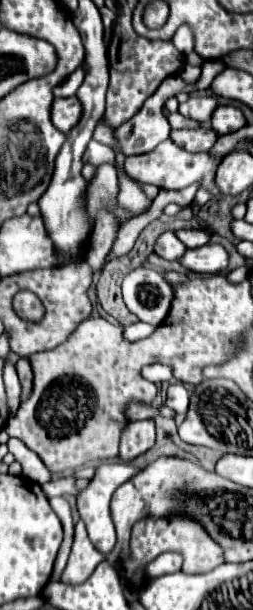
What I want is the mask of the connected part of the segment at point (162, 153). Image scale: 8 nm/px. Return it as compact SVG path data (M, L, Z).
M166 141L162 145L158 145L154 151L150 153L144 153L144 155L132 155L132 157L126 157L126 163L124 163L124 169L126 173L140 181L140 183L150 183L150 185L156 185L158 189L184 189L192 183L198 183L200 187L208 189L210 195L212 195L212 201L220 201L222 199L222 191L218 189L216 181L214 181L214 175L216 175L216 169L218 169L218 163L222 161L222 157L214 157L210 151L202 151L202 153L190 153L182 147L178 147L174 141Z

